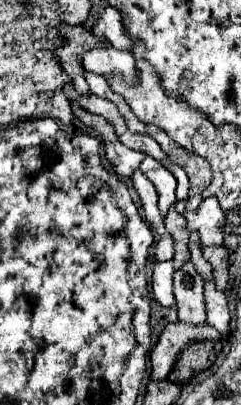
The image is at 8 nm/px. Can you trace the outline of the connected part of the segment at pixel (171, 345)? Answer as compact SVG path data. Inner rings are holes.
M186 322L166 324L150 354L150 362L152 362L150 376L154 380L166 378L168 372L172 370L180 350L186 344L190 344L192 340L218 340L218 338L220 338L220 334L208 322L204 322L202 326L186 324Z

